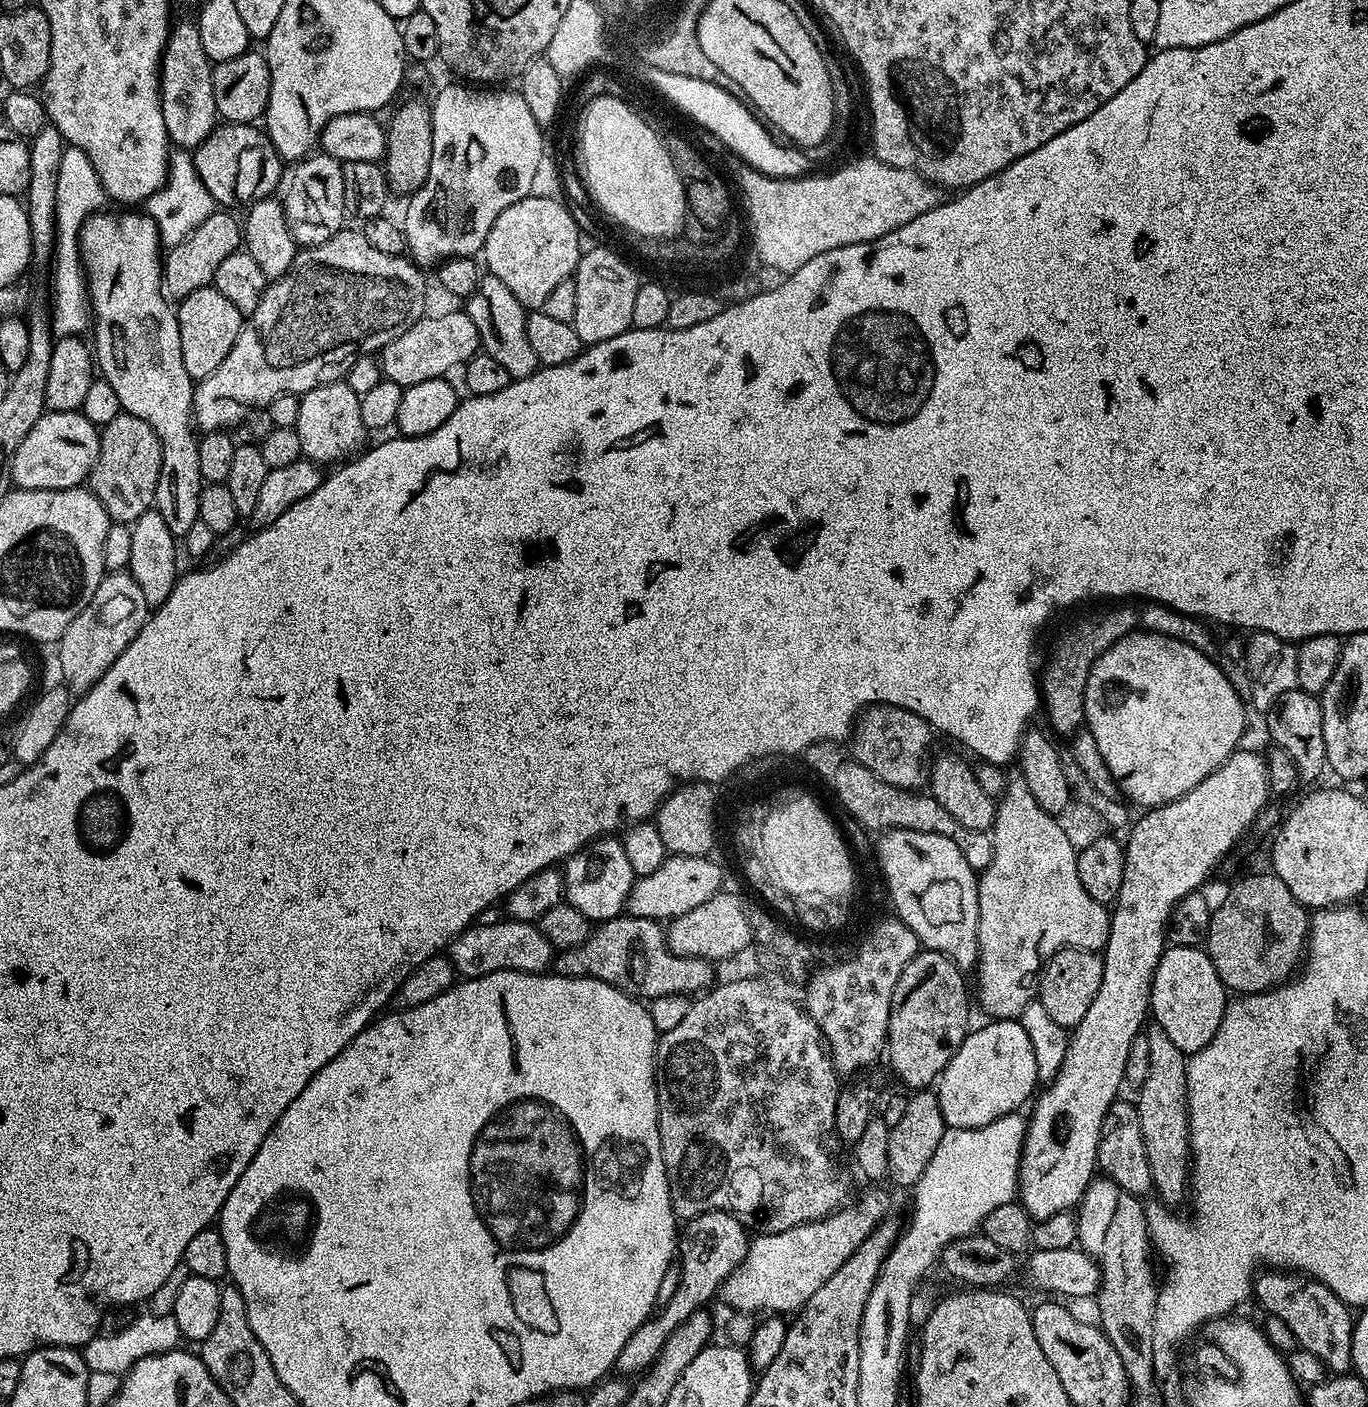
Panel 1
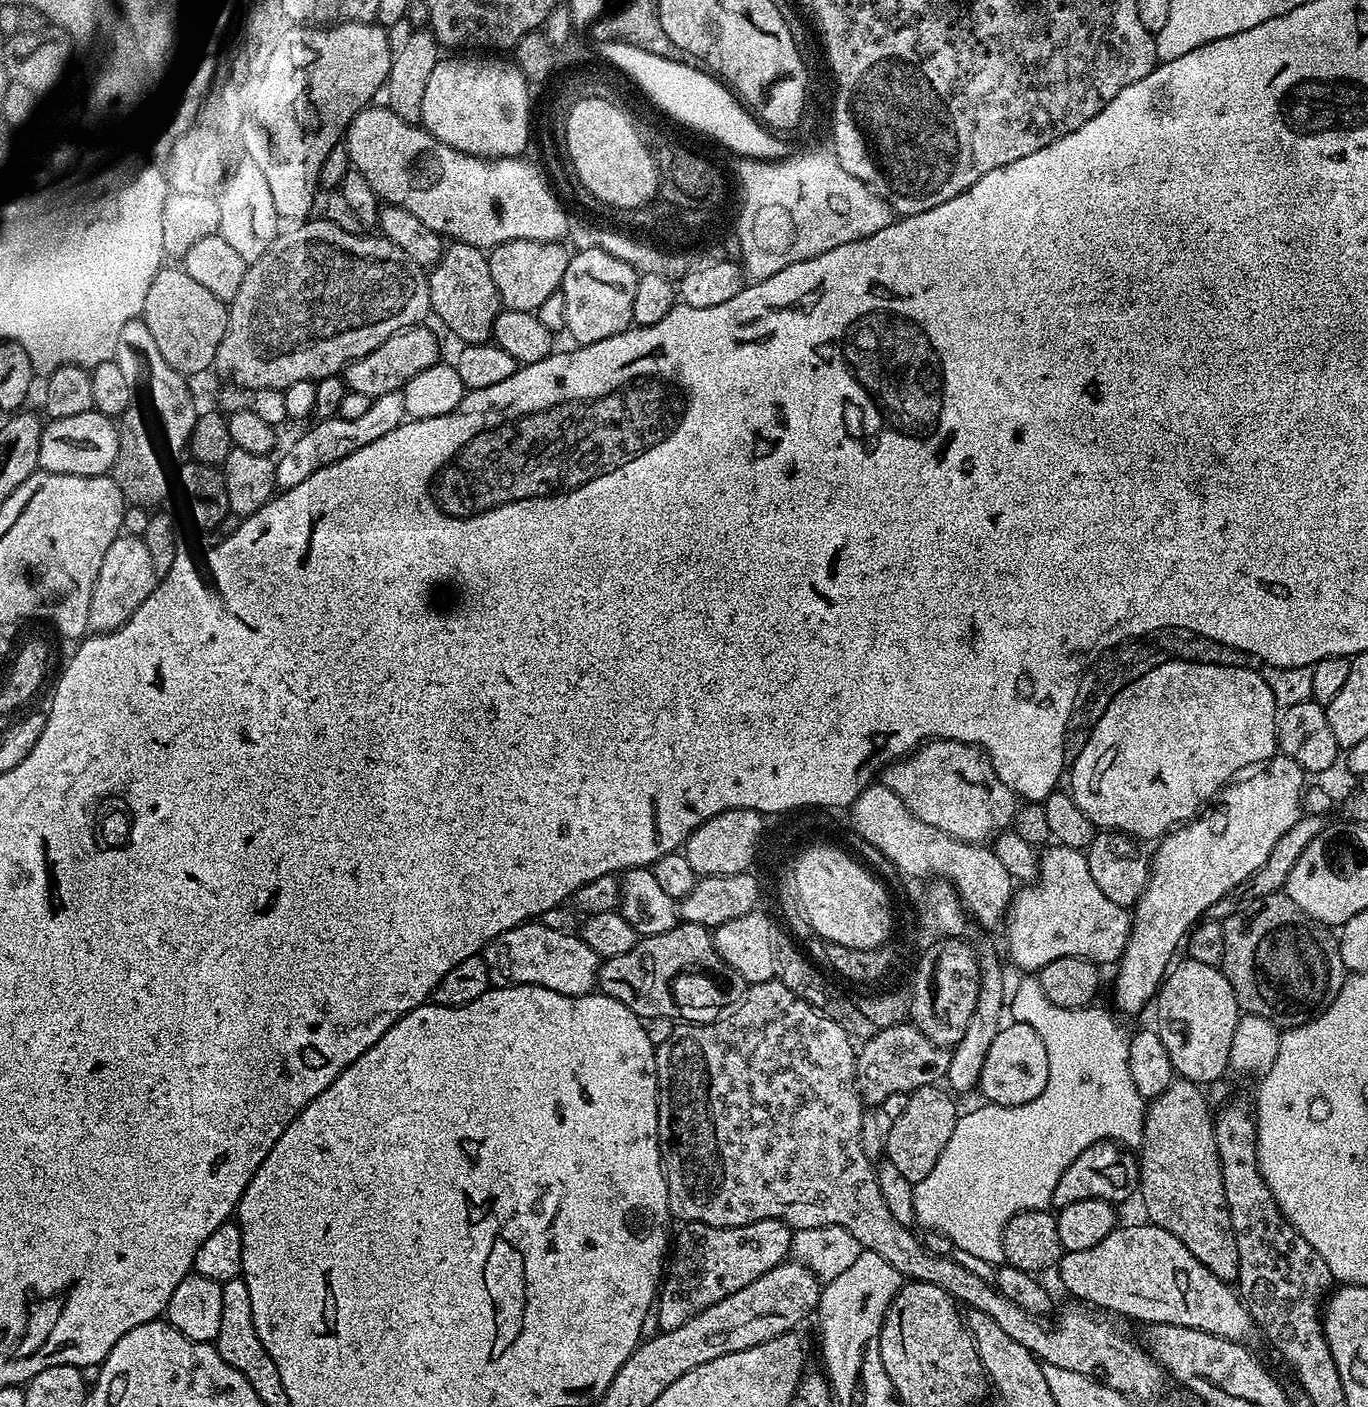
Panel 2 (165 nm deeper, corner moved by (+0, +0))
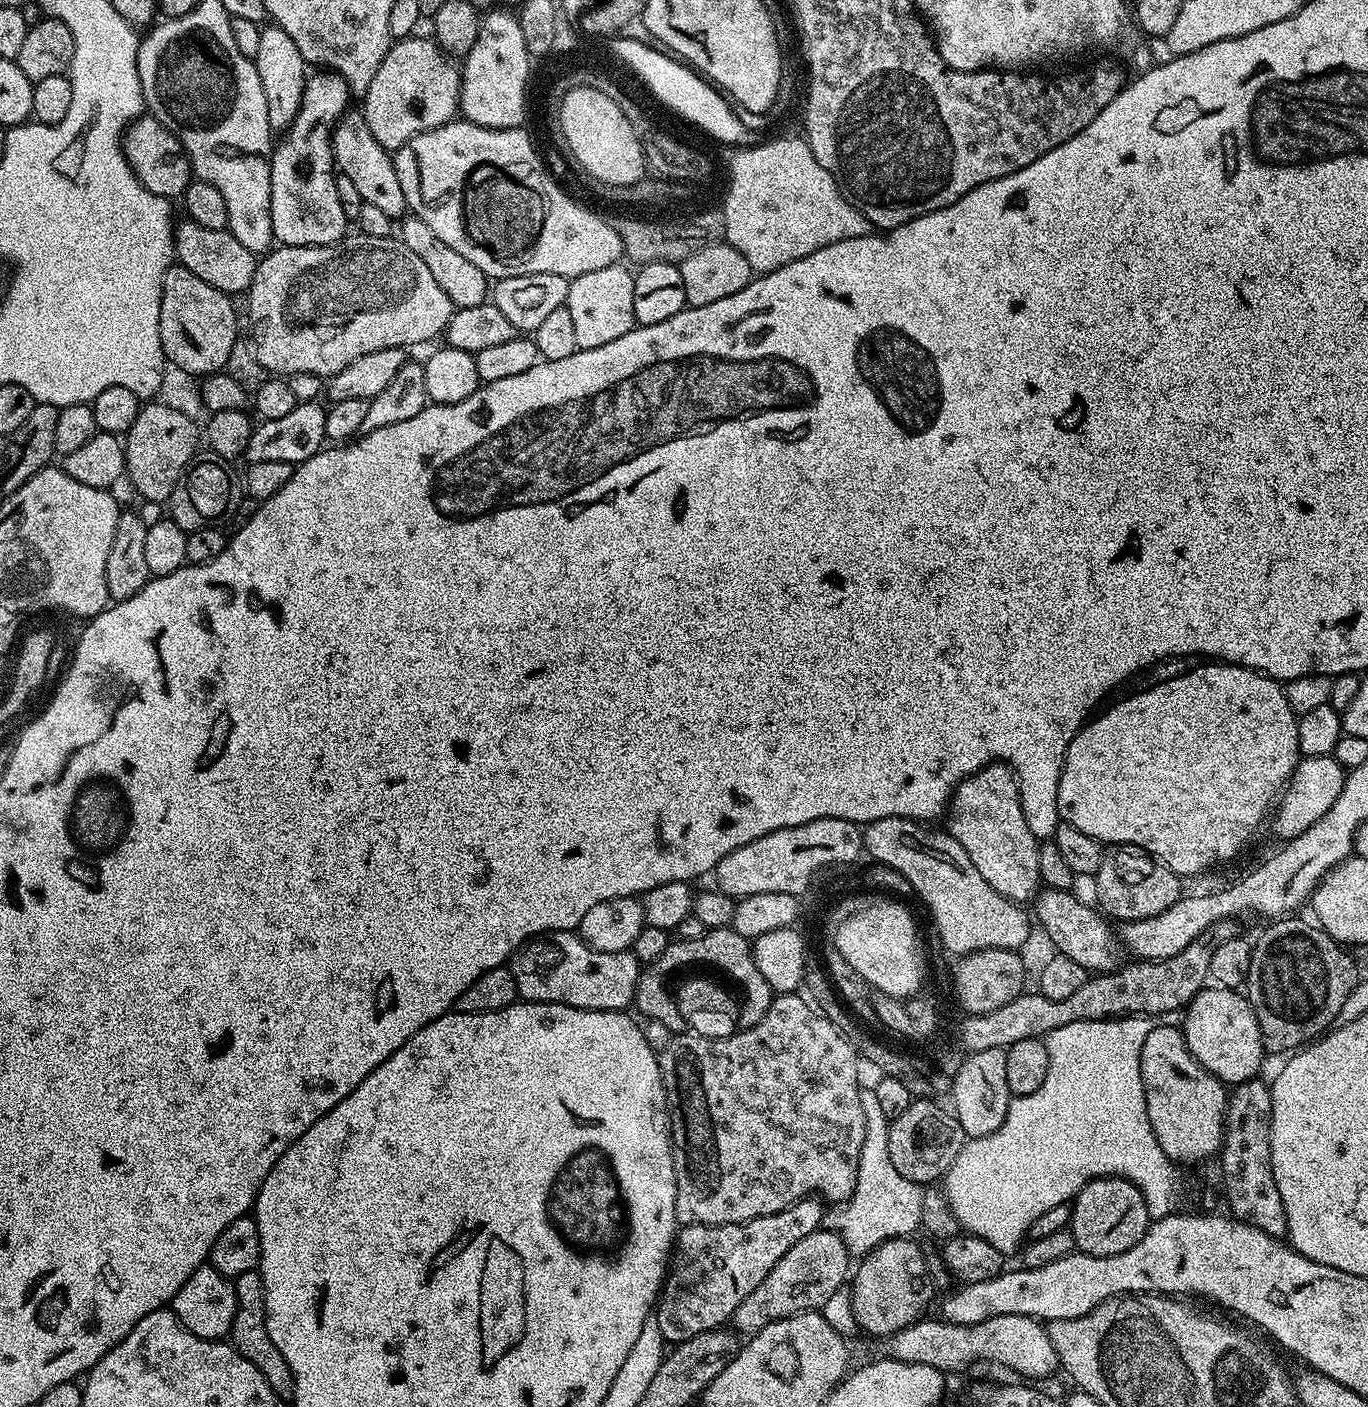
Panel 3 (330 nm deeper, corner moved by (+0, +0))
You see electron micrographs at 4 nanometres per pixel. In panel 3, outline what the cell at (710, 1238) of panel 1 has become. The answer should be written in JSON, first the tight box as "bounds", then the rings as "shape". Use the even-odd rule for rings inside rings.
{"bounds":[654,1198,825,1346],"shape":[[[805,1198],[778,1214],[754,1218],[745,1224],[683,1225],[676,1233],[670,1267],[654,1309],[654,1319],[658,1322],[658,1330],[662,1330],[665,1341],[675,1346],[698,1334],[714,1332],[727,1325],[738,1306],[742,1306],[742,1302],[746,1302],[746,1298],[750,1298],[750,1294],[754,1294],[754,1290],[762,1286],[766,1274],[770,1274],[770,1270],[778,1266],[782,1254],[786,1254],[790,1246],[802,1242],[802,1238],[806,1238],[823,1225],[825,1211],[825,1205],[819,1199]]]}

